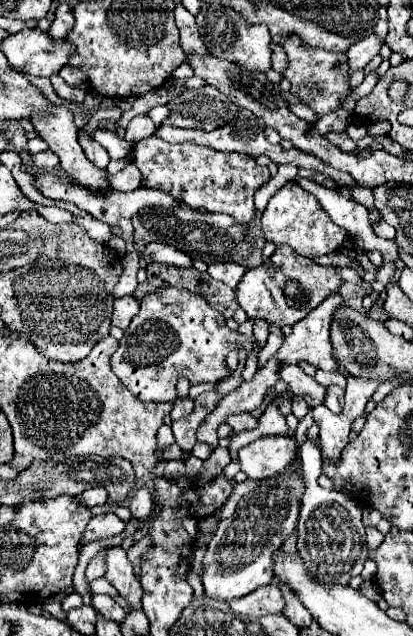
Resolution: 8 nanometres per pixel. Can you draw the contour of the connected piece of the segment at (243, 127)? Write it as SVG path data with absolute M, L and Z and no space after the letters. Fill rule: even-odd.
M240 109L240 115L234 119L234 121L230 121L230 123L226 123L224 127L220 127L220 129L214 129L214 131L210 131L210 133L202 133L202 131L196 131L196 129L180 129L180 127L172 127L170 123L162 123L156 131L154 131L154 135L156 137L160 137L160 139L164 139L164 141L168 141L168 143L184 143L184 141L192 141L192 143L196 143L196 145L208 145L208 147L212 147L212 149L216 149L216 151L236 151L236 153L246 153L246 155L252 155L252 157L256 157L256 155L268 155L274 163L296 163L298 167L304 167L304 169L316 169L316 171L320 171L320 173L326 173L328 177L332 177L338 185L352 185L354 183L354 179L348 175L348 173L342 173L342 171L338 171L338 169L332 169L330 165L326 165L326 163L322 163L318 157L312 157L312 155L308 155L308 153L300 153L298 149L290 149L290 151L286 151L286 149L282 149L280 145L272 145L272 143L268 143L266 141L266 137L264 137L264 121L260 121L260 117L256 117L256 115L252 115L250 111L246 111L246 109Z

